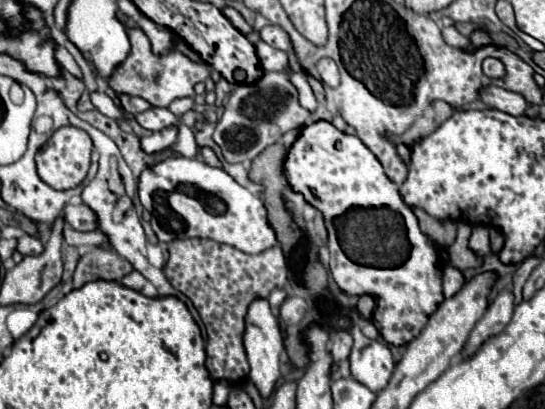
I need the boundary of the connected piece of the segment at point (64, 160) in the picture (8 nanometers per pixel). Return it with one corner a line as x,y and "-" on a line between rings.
61,127
57,129
49,141
37,151
35,155
35,163
37,163
37,173
41,177
41,181
45,181
49,187
53,189
73,189
77,187
87,171
89,171
89,157
91,157
91,137
77,127

